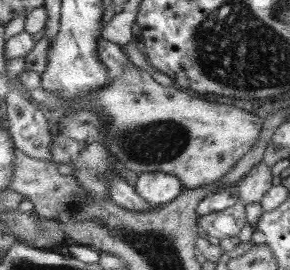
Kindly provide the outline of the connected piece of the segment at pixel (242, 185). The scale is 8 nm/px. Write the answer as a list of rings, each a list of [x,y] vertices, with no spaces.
[[[263,161],[253,166],[245,178],[236,184],[241,203],[246,206],[248,203],[261,202],[272,187],[272,178],[271,168]]]

